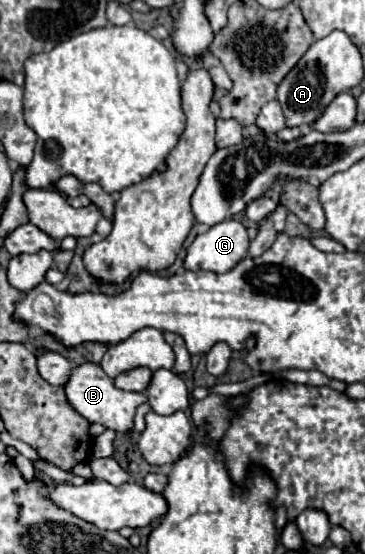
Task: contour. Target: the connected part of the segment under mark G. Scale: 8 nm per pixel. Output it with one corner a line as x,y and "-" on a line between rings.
225,219
225,221
217,223
217,225
213,225
207,233
197,235
193,239
193,243
187,249
183,267
189,269
189,271
203,269
203,271
213,271
213,273
225,273
225,271
233,269
247,255
247,249
249,249
247,229
235,219

